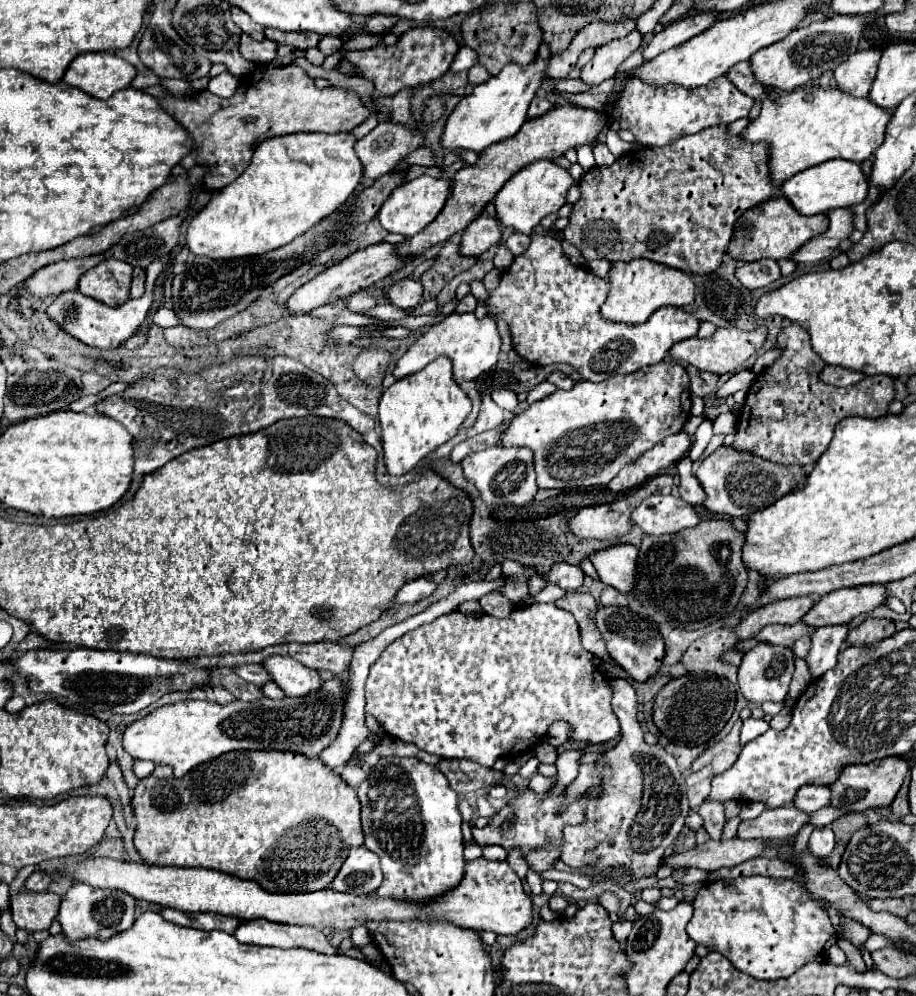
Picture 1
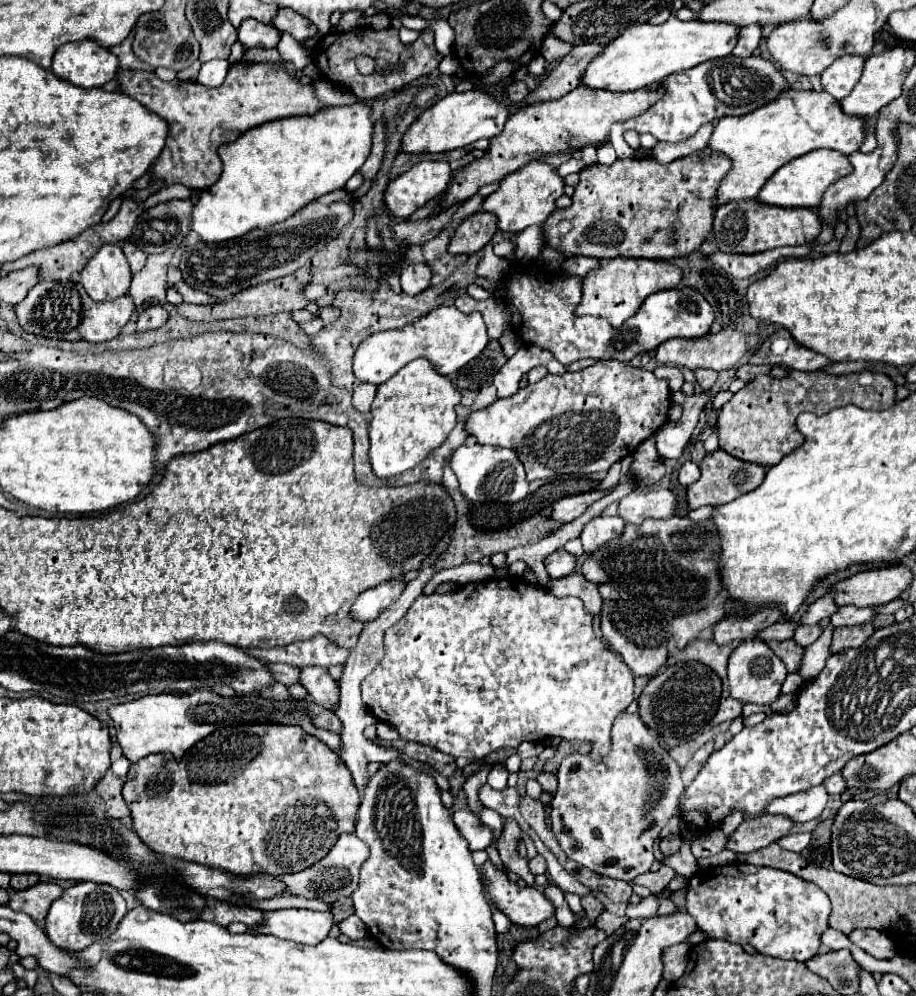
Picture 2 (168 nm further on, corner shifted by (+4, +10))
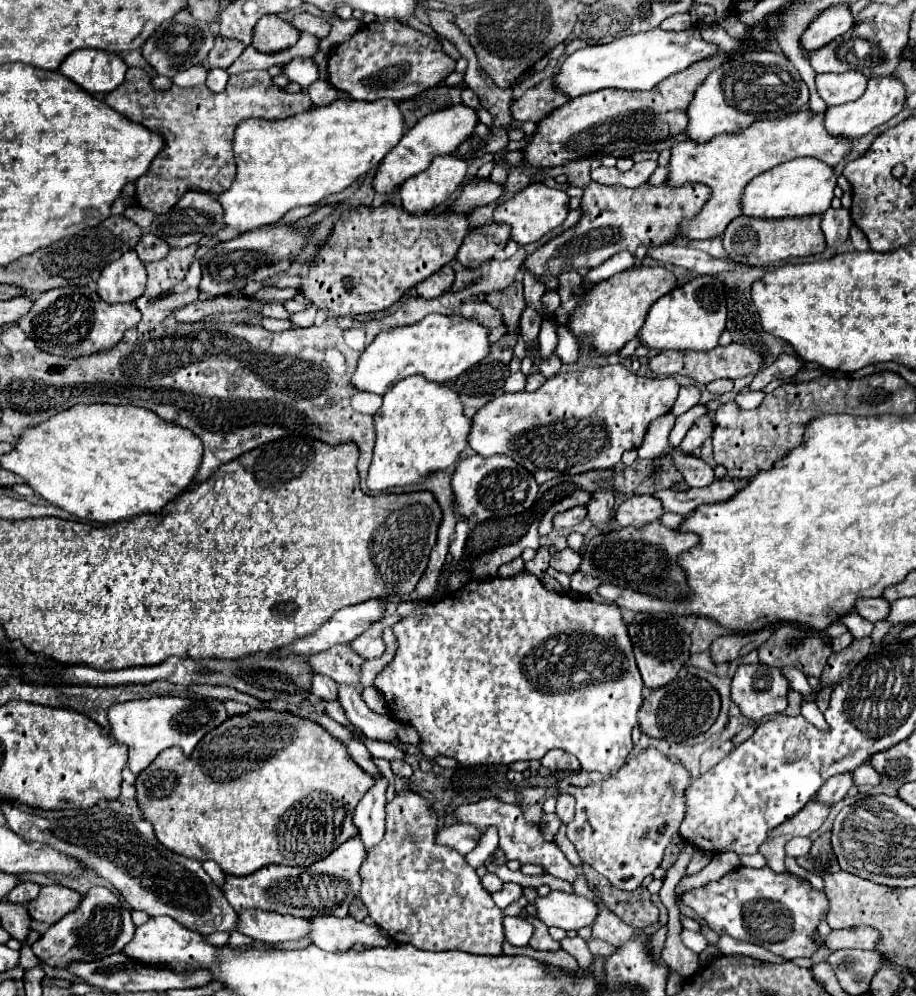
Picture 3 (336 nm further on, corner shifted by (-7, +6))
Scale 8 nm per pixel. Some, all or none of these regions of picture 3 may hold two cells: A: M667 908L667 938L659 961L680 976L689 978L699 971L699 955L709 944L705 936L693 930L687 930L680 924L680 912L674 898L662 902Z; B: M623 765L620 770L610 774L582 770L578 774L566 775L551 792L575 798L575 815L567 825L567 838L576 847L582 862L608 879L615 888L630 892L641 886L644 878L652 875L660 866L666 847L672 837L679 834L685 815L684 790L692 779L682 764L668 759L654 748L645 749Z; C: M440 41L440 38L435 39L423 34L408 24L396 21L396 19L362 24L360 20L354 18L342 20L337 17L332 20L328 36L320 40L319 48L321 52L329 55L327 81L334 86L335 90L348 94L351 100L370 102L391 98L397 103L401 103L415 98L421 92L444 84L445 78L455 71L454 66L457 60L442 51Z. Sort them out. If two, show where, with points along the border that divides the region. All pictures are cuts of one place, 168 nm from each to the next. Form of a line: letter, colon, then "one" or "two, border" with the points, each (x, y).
A: two, border (682, 927), (679, 932), (680, 940), (698, 955)
B: one
C: two, border (362, 24), (347, 40), (339, 43), (327, 53)

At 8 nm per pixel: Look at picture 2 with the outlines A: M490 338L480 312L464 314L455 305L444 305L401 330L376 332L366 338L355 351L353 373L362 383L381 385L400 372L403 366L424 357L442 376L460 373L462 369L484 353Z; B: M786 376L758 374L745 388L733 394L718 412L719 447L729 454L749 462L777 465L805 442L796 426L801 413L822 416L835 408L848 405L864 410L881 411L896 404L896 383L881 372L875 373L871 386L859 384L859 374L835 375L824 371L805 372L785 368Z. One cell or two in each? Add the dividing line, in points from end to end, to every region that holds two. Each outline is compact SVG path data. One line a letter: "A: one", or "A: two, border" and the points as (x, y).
A: one
B: one

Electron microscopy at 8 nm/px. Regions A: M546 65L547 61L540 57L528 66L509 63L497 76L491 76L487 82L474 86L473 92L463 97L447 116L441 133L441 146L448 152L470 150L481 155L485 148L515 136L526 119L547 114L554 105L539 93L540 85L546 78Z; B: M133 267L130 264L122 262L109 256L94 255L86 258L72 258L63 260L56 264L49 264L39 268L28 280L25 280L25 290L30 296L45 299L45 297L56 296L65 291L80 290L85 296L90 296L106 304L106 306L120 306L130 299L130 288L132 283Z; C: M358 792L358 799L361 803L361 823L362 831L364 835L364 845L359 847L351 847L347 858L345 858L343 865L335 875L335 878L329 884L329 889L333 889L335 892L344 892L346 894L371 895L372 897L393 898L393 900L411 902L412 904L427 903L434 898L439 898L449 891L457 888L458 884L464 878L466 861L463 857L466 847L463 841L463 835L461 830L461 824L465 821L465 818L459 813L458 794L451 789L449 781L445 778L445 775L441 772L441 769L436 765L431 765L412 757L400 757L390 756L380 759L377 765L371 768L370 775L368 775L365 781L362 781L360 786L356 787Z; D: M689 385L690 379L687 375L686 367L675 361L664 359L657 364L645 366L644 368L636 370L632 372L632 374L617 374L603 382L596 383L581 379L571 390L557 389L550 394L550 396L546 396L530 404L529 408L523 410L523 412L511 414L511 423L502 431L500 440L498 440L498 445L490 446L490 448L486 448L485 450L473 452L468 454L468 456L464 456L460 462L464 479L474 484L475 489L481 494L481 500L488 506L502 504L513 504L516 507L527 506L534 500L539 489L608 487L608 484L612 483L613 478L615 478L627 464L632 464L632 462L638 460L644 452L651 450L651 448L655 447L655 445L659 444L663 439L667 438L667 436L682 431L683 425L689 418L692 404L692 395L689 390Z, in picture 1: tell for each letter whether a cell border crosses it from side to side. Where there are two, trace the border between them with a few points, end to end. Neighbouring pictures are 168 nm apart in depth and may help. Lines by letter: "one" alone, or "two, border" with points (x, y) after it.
A: two, border (539, 93), (528, 105), (526, 111), (528, 118)
B: two, border (109, 256), (93, 265), (78, 280), (78, 288)
C: two, border (364, 844), (379, 858), (383, 875), (380, 885), (370, 894)
D: two, border (498, 445), (524, 446), (532, 452), (535, 480), (540, 488)

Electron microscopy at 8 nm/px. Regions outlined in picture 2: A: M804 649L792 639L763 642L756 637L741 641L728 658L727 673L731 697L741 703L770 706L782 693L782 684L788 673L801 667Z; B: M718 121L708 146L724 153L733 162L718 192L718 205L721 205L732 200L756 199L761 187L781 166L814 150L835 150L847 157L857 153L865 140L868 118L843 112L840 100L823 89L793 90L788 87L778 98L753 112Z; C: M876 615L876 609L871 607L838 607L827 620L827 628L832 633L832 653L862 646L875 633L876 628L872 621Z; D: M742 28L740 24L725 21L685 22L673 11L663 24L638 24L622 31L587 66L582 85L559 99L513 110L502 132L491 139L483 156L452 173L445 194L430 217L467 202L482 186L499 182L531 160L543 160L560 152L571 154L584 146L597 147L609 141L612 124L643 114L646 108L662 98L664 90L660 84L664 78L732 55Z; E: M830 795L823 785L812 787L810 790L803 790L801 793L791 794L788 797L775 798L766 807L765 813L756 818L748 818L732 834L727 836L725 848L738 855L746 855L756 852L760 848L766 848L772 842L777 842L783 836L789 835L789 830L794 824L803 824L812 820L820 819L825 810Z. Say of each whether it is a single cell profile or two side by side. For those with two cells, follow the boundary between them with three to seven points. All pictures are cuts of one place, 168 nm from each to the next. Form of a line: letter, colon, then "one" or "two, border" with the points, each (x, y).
A: two, border (768, 643), (779, 658), (788, 672)
B: one
C: two, border (871, 622), (865, 621), (854, 625), (839, 626), (831, 631)
D: two, border (582, 85), (608, 89), (613, 92), (627, 92), (632, 89), (651, 86), (659, 87)
E: two, border (765, 813), (786, 816), (794, 823)

